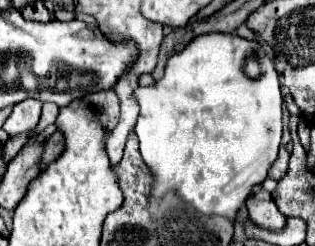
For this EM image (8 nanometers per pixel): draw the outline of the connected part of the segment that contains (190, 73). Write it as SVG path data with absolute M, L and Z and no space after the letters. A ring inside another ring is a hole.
M208 33L196 37L184 51L168 59L164 77L156 85L136 87L134 97L140 107L134 131L140 139L142 159L154 175L154 199L162 199L172 189L182 201L192 205L202 215L228 217L234 221L254 185L262 185L268 177L282 139L280 81L264 49L258 43L228 33ZM252 59L258 65L258 71L250 69ZM240 83L244 83L246 89L240 89Z

